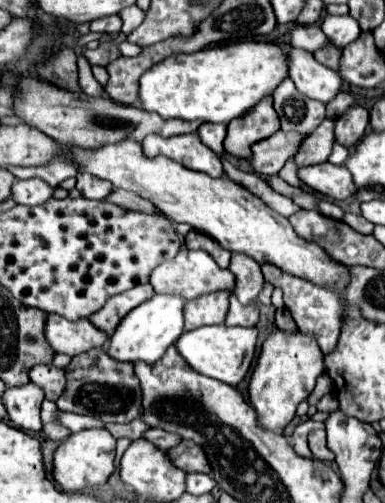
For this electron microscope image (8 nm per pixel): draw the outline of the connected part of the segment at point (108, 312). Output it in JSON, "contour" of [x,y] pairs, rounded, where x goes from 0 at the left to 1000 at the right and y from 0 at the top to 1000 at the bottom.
{"contour":[[[382,563],[382,567],[356,567],[356,571],[345,571],[345,575],[325,579],[325,583],[309,583],[309,586],[299,586],[299,590],[288,590],[288,594],[273,602],[268,614],[257,614],[252,622],[242,622],[242,626],[231,630],[231,638],[236,638],[252,654],[273,658],[273,662],[288,670],[288,662],[294,662],[299,650],[314,642],[314,634],[319,634],[340,614],[351,614],[351,610],[366,606],[371,598],[392,594],[397,586],[403,586],[403,579],[392,575],[387,563]]]}

